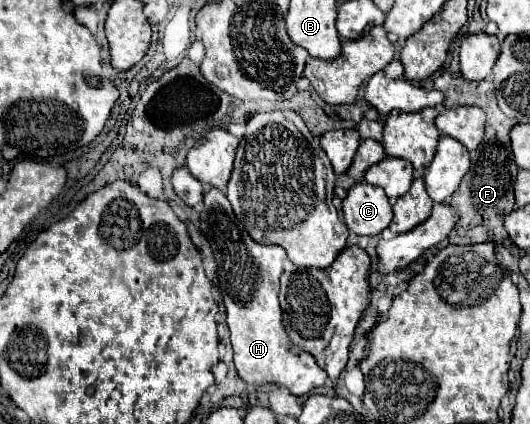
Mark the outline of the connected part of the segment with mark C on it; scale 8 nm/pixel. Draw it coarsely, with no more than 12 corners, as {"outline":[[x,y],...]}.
{"outline":[[350,187],[342,211],[356,235],[380,235],[392,221],[384,191]]}

